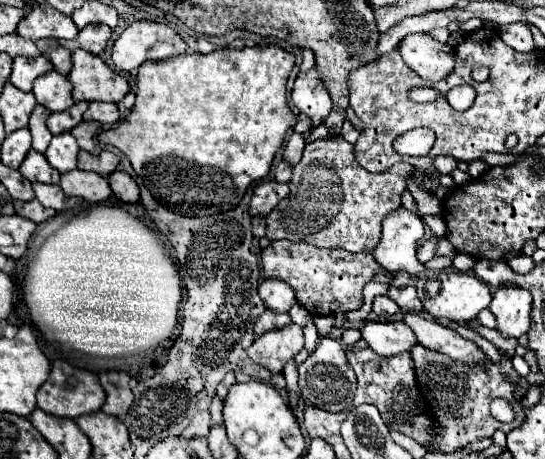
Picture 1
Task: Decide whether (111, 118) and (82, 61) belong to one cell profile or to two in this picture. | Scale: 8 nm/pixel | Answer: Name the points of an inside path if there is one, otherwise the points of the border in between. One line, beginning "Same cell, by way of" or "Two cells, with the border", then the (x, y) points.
Two cells, with the border (89, 103), (94, 101), (117, 103)

